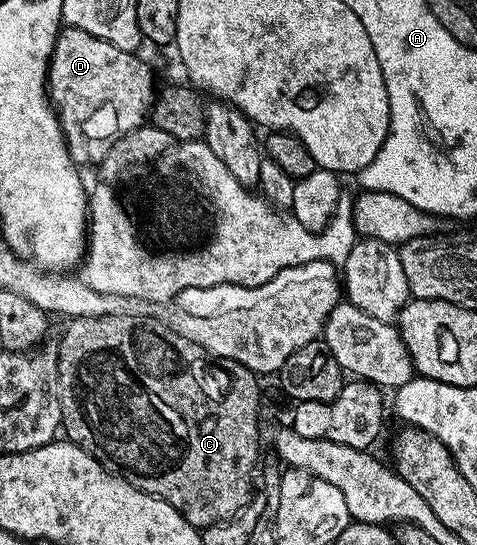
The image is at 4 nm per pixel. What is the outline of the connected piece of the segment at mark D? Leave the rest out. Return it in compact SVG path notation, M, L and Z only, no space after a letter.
M61 27L52 57L48 60L48 99L52 101L54 115L60 120L62 139L68 144L68 152L78 166L99 165L120 138L130 134L133 127L146 124L140 116L147 117L151 113L158 84L152 81L151 66L138 57L136 52L123 52L102 38L94 38L94 34L86 34L86 30Z

